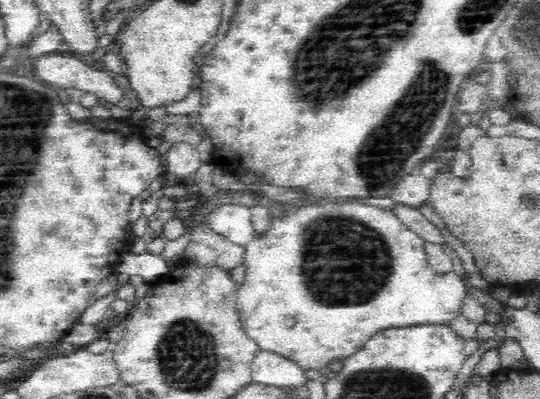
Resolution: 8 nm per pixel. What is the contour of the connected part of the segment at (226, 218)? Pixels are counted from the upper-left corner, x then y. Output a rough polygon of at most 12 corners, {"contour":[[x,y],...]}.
{"contour":[[227,203],[205,216],[218,236],[245,246],[256,238],[250,207]]}

